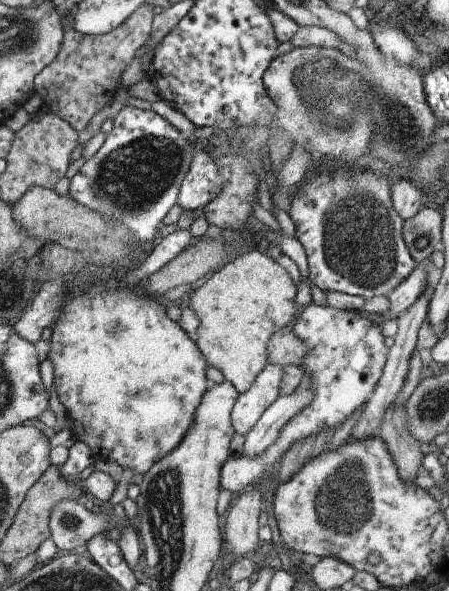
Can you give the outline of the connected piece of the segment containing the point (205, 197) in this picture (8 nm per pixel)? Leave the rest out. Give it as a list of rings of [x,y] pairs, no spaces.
[[[198,148],[189,172],[182,182],[177,204],[183,210],[205,207],[221,191],[219,167],[211,161],[205,149]]]

